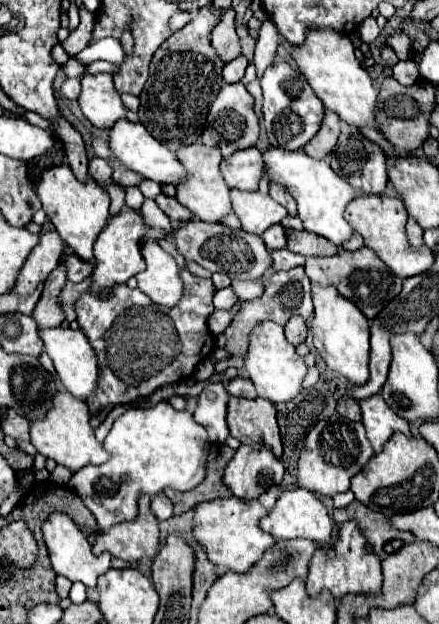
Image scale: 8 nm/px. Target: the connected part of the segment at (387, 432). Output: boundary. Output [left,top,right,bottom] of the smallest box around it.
[359,394,411,454]

